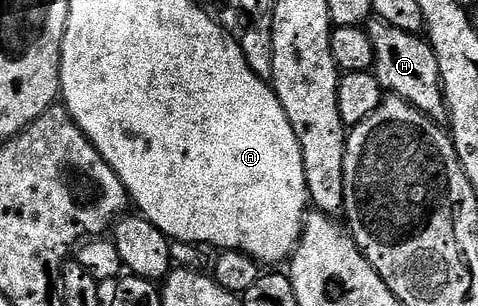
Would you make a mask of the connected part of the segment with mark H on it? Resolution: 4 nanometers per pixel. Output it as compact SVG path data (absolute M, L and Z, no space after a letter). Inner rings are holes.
M372 19L367 22L368 36L374 43L374 72L381 86L389 94L410 103L422 111L434 122L444 123L448 120L448 105L444 101L444 87L440 84L440 68L431 45L423 36L398 31L384 21Z

